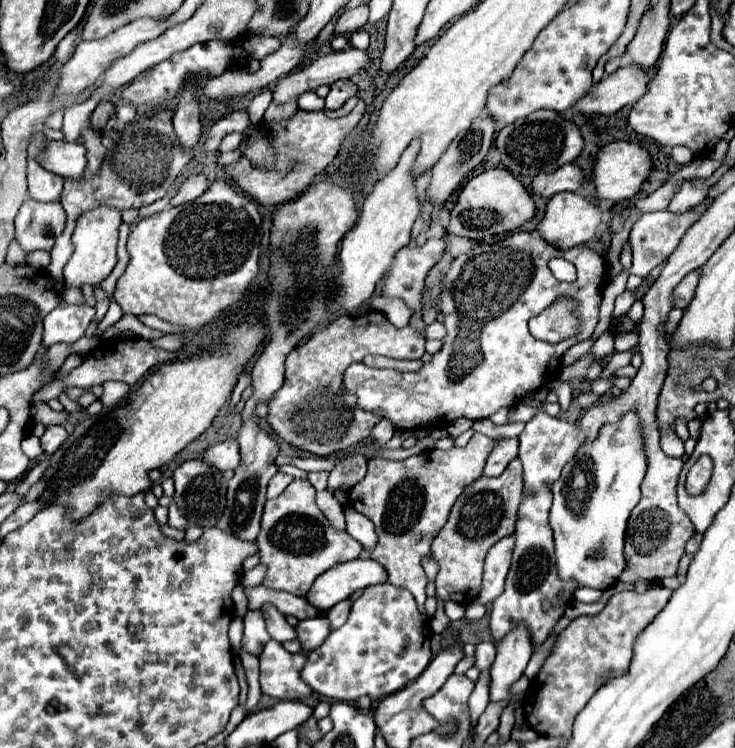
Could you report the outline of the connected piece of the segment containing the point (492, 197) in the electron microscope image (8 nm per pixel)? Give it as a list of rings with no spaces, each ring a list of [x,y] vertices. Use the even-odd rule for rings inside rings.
[[[497,167],[483,171],[465,183],[465,187],[457,197],[457,203],[451,209],[451,221],[447,233],[481,241],[487,235],[495,237],[511,233],[525,221],[533,219],[533,215],[535,215],[535,203],[527,193],[527,189],[507,169]]]

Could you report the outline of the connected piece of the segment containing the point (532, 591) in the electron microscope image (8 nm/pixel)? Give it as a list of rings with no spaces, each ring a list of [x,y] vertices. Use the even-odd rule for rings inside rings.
[[[539,411],[531,421],[527,421],[523,433],[519,435],[519,459],[523,463],[523,479],[525,479],[525,497],[517,513],[517,545],[513,551],[513,563],[505,581],[505,591],[493,601],[491,609],[491,635],[495,641],[503,639],[503,635],[511,633],[519,625],[527,625],[533,645],[541,645],[563,617],[567,603],[563,603],[563,595],[567,591],[575,591],[575,583],[563,583],[555,565],[555,549],[553,549],[553,531],[549,527],[549,507],[551,507],[551,487],[565,463],[575,455],[579,445],[585,441],[583,431],[575,423],[561,421],[557,417]],[[543,601],[551,603],[551,611],[543,611]]]

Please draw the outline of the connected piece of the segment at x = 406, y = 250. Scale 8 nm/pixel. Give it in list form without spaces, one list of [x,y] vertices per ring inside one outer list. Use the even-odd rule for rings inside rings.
[[[427,239],[425,245],[421,247],[403,247],[395,253],[395,259],[387,271],[387,277],[383,281],[383,287],[381,287],[381,297],[389,297],[389,299],[403,299],[405,305],[413,311],[413,317],[411,317],[411,327],[415,329],[421,329],[421,335],[425,337],[425,323],[421,319],[421,291],[423,291],[423,281],[427,277],[427,273],[431,271],[431,267],[435,263],[439,263],[439,259],[443,257],[443,251],[445,251],[445,241],[443,239]]]

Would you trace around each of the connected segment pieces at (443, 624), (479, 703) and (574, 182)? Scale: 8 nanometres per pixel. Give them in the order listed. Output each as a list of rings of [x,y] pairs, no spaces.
[[[439,601],[437,603],[437,611],[435,611],[435,615],[431,617],[431,631],[435,633],[435,635],[439,635],[439,633],[443,633],[447,627],[449,627],[449,617],[445,615],[445,611],[443,611],[443,603]]]
[[[483,671],[483,673],[481,673],[481,677],[479,677],[479,681],[475,683],[475,689],[473,689],[471,697],[469,697],[469,709],[471,709],[471,723],[473,723],[473,727],[475,727],[477,719],[479,719],[479,715],[481,715],[481,713],[487,709],[487,705],[489,705],[489,679],[491,679],[489,673],[491,673],[491,671]]]
[[[563,165],[553,173],[537,175],[531,183],[531,189],[535,195],[541,195],[545,199],[553,197],[561,191],[577,191],[583,183],[583,173],[575,165]]]

